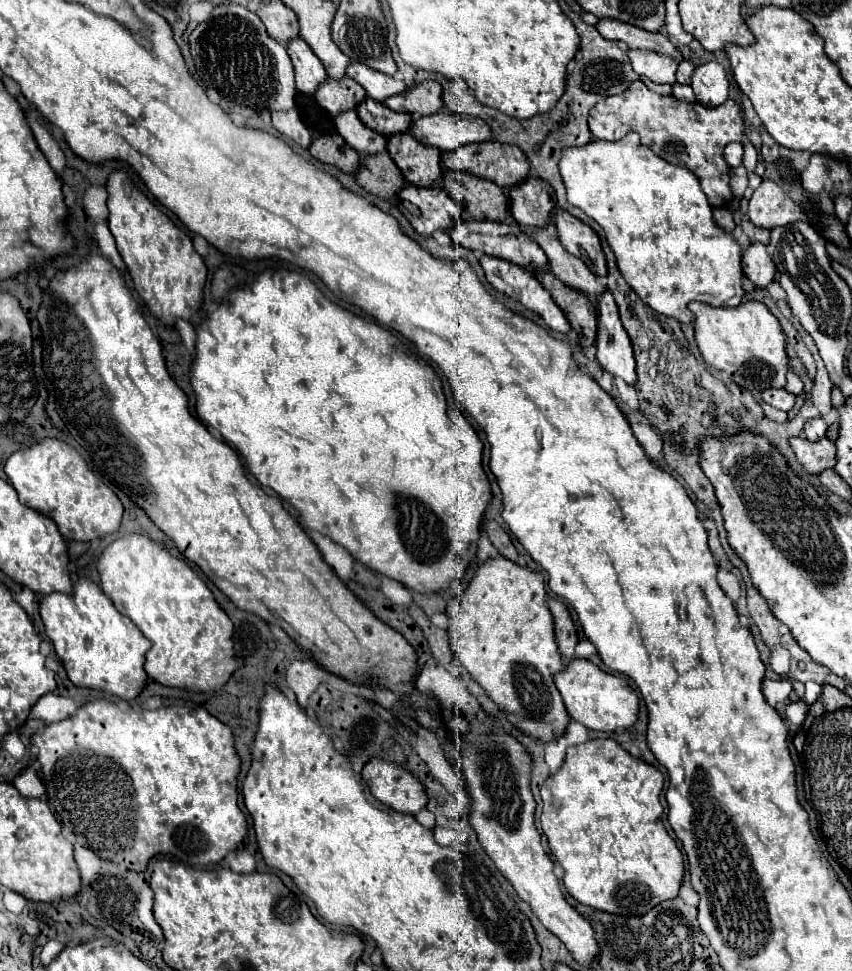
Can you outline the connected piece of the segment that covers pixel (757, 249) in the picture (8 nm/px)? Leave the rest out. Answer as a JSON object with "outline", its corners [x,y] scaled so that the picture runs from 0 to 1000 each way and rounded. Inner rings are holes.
{"outline":[[[884,250],[872,261],[872,281],[888,298],[898,298],[910,289],[912,275],[896,250]]]}

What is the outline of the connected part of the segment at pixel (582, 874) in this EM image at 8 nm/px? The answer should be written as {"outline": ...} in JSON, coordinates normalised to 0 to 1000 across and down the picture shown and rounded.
{"outline":[[[694,761],[665,771],[661,790],[647,798],[635,813],[635,852],[642,860],[647,878],[663,895],[661,911],[673,926],[710,940],[750,944],[762,940],[769,932],[797,922],[804,889],[795,868],[785,862],[776,846],[776,813],[778,796],[766,788],[741,780],[719,761]]]}

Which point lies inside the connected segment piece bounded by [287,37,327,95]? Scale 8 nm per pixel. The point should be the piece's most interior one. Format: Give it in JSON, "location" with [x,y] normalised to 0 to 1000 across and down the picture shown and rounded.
{"location":[363,73]}

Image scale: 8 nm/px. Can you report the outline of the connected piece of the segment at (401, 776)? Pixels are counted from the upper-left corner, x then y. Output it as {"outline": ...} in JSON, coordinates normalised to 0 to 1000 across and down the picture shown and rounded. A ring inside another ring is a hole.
{"outline":[[[435,782],[435,786],[426,790],[424,798],[438,821],[461,835],[489,839],[501,829],[501,819],[494,806],[478,792],[464,786]]]}

